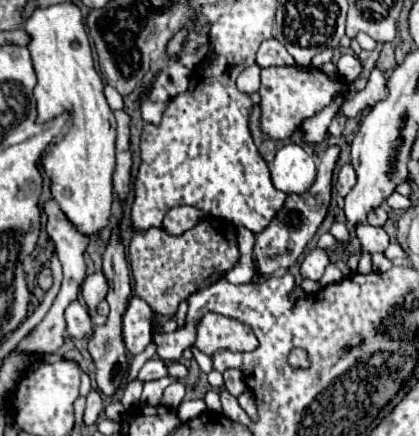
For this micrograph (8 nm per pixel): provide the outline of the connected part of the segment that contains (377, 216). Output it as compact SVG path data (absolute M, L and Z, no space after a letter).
M380 205L380 207L376 207L376 209L372 209L372 211L368 213L368 223L370 223L370 225L382 227L382 225L386 223L386 219L388 219L388 213L386 213L386 207L384 207L384 205Z

